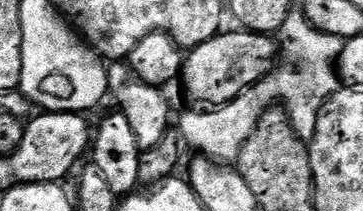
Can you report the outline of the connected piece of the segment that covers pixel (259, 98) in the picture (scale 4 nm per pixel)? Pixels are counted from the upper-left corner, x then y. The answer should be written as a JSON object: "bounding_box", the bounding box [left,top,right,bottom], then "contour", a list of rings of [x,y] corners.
{"bounding_box":[180,16,346,160],"contour":[[[303,16],[290,17],[287,23],[288,34],[289,58],[297,65],[297,70],[278,69],[272,76],[256,82],[251,89],[245,90],[227,104],[198,109],[198,114],[183,115],[180,137],[185,137],[204,157],[233,160],[248,140],[250,132],[257,127],[258,119],[266,110],[280,104],[298,136],[306,140],[313,138],[321,109],[326,100],[339,89],[339,71],[336,64],[346,39],[319,32]]]}

